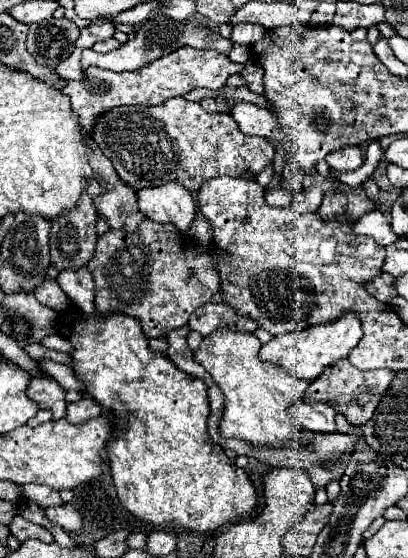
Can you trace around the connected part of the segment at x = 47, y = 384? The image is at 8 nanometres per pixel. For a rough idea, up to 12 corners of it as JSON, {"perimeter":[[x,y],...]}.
{"perimeter":[[40,369],[30,377],[26,395],[52,411],[54,419],[66,417],[64,389]]}

